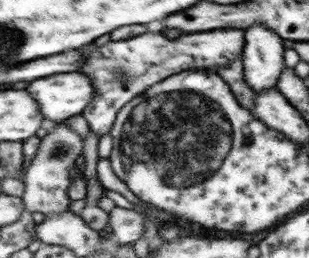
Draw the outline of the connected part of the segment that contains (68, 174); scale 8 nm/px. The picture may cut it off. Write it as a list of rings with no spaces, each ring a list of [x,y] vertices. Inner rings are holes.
[[[67,122],[50,126],[49,133],[42,139],[39,153],[29,162],[30,168],[26,173],[26,191],[24,198],[28,209],[40,211],[47,215],[61,215],[71,207],[72,173],[77,167],[77,159],[85,155],[85,137],[76,132]]]

